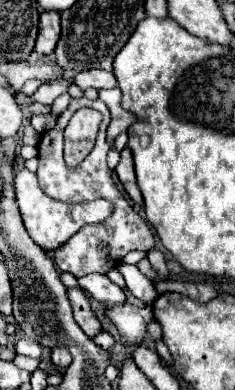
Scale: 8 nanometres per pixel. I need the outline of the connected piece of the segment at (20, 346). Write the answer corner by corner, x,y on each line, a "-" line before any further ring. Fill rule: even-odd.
18,339
16,341
16,353
20,355
28,355
28,357
36,357
36,359
40,359
40,353
42,353
42,347
36,343
36,341
32,341
32,339

